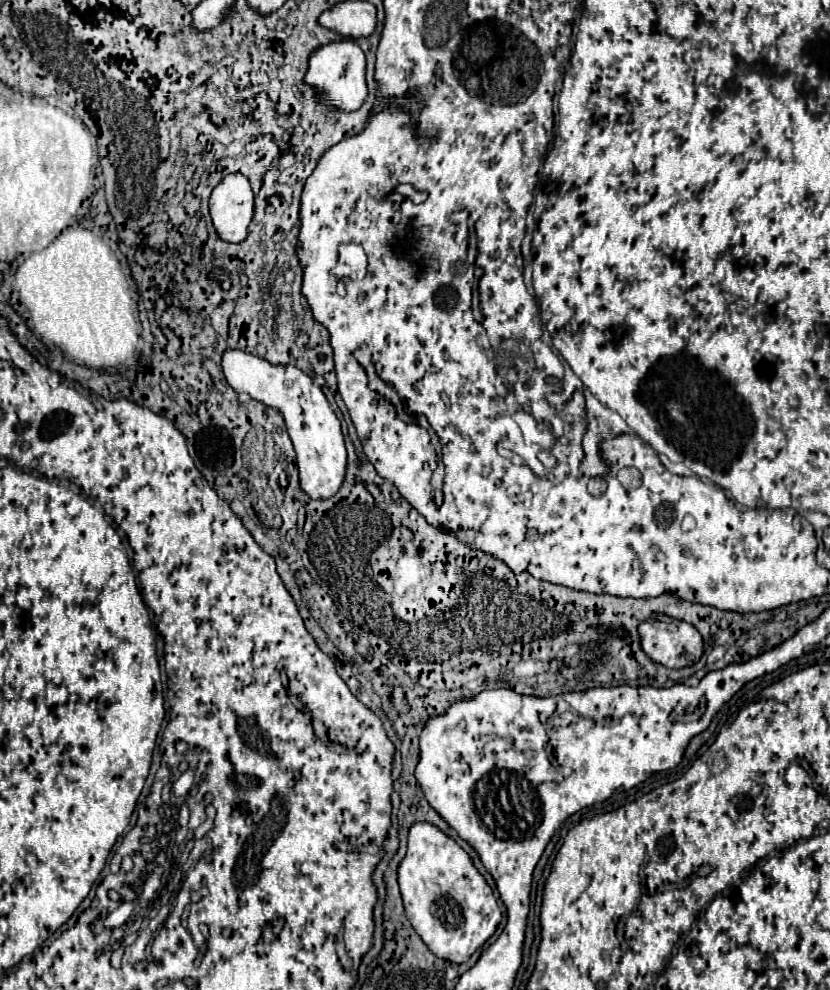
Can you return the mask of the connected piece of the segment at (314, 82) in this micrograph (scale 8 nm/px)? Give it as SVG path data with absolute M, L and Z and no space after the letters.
M352 40L332 42L328 46L318 48L310 56L310 66L308 66L308 72L306 72L306 82L320 92L320 102L332 104L332 106L336 106L336 108L340 108L344 112L358 110L362 106L362 102L366 100L366 96L368 96L364 52Z

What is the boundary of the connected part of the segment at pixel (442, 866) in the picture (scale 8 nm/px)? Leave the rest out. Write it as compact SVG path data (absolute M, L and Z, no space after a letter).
M414 822L408 850L398 866L398 884L406 916L424 944L452 964L466 962L494 932L502 918L492 888L476 870L468 852L430 822Z

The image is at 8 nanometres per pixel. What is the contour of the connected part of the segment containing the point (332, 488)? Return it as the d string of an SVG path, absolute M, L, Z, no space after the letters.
M230 348L222 354L222 370L226 382L238 394L244 392L250 398L276 408L284 416L288 434L296 450L302 490L314 500L332 498L340 490L346 474L346 448L340 420L330 408L320 386L316 386L308 374L294 366L272 366L260 356Z

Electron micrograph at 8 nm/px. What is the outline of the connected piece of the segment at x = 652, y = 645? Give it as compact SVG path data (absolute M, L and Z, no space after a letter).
M648 616L640 624L640 644L654 662L666 668L684 668L702 656L700 632L672 616Z

